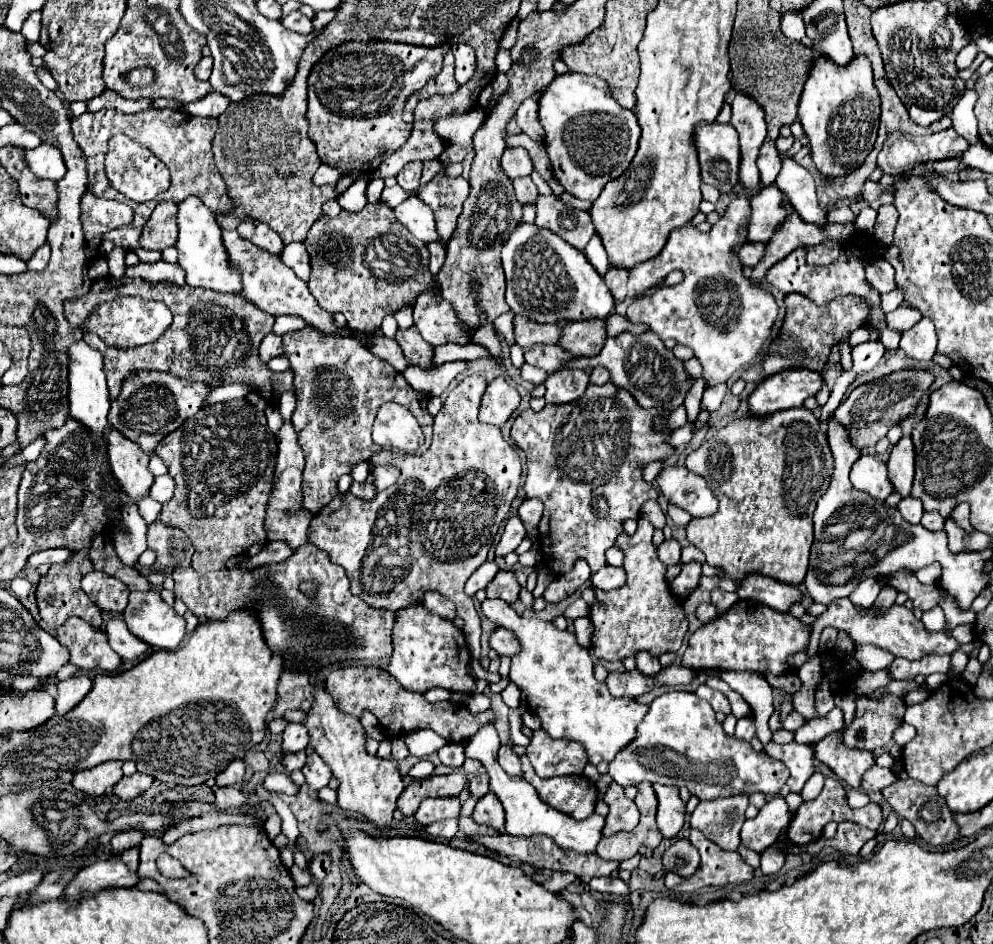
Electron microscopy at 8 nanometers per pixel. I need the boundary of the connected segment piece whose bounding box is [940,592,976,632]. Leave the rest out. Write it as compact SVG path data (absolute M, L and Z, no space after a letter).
M942 592L944 596L940 596L940 600L942 600L942 610L944 610L944 614L946 614L946 630L950 632L954 626L958 626L961 624L973 624L976 620L976 612L973 610L961 610L957 603L954 602L954 598L952 596L948 596L946 592Z

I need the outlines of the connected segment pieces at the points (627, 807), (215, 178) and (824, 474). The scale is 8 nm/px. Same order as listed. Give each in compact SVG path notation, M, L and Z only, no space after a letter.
M610 782L604 802L610 806L610 812L606 816L606 826L602 830L604 836L612 836L612 832L632 830L638 824L638 808L632 800L624 796L624 788L616 782Z
M100 110L100 112L86 112L78 118L72 118L72 136L76 144L82 148L84 160L86 160L86 172L88 172L88 192L96 194L98 198L112 198L122 200L122 194L112 190L108 178L104 176L104 154L108 150L108 140L114 134L126 134L132 136L132 140L144 144L150 148L152 154L156 154L158 160L166 162L172 184L166 192L156 196L150 202L136 204L136 223L122 228L114 229L102 236L102 240L112 242L114 248L122 248L124 252L134 252L140 248L140 232L146 220L150 218L154 206L158 202L170 200L170 202L182 202L188 196L198 196L214 214L228 214L232 208L232 198L228 196L228 188L220 172L216 170L214 156L212 156L212 140L218 128L216 118L198 118L198 116L184 116L180 110L144 110L138 114L122 114L118 110Z
M796 408L774 412L770 416L740 418L720 428L696 452L688 454L686 468L702 476L720 500L720 508L714 516L692 520L686 526L688 542L706 554L706 562L712 568L722 570L718 578L740 584L748 574L764 574L784 584L802 584L814 538L812 514L818 498L826 492L832 474L832 452L816 414L806 408Z

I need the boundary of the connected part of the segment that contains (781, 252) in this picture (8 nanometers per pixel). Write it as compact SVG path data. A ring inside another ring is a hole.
M794 210L788 214L788 220L772 236L766 246L766 256L752 270L752 282L762 282L764 274L778 260L786 258L792 250L800 246L816 246L824 240L848 240L854 234L854 224L828 224L828 228L816 228L814 224L804 222Z

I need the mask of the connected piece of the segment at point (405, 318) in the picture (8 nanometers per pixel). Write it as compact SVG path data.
M402 308L398 314L394 314L394 318L398 320L398 328L400 330L408 330L408 328L412 328L412 310L410 308Z

